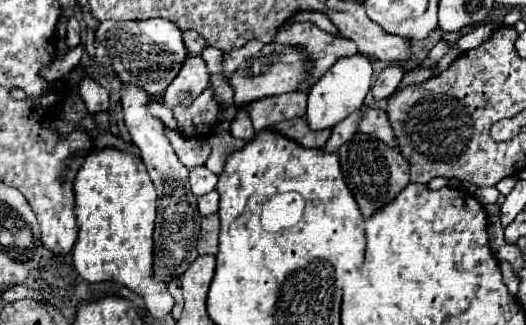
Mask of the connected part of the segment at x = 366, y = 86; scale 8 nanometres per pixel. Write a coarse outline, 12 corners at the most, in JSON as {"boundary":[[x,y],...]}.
{"boundary":[[366,55],[338,59],[308,91],[306,121],[330,129],[362,107]]}

